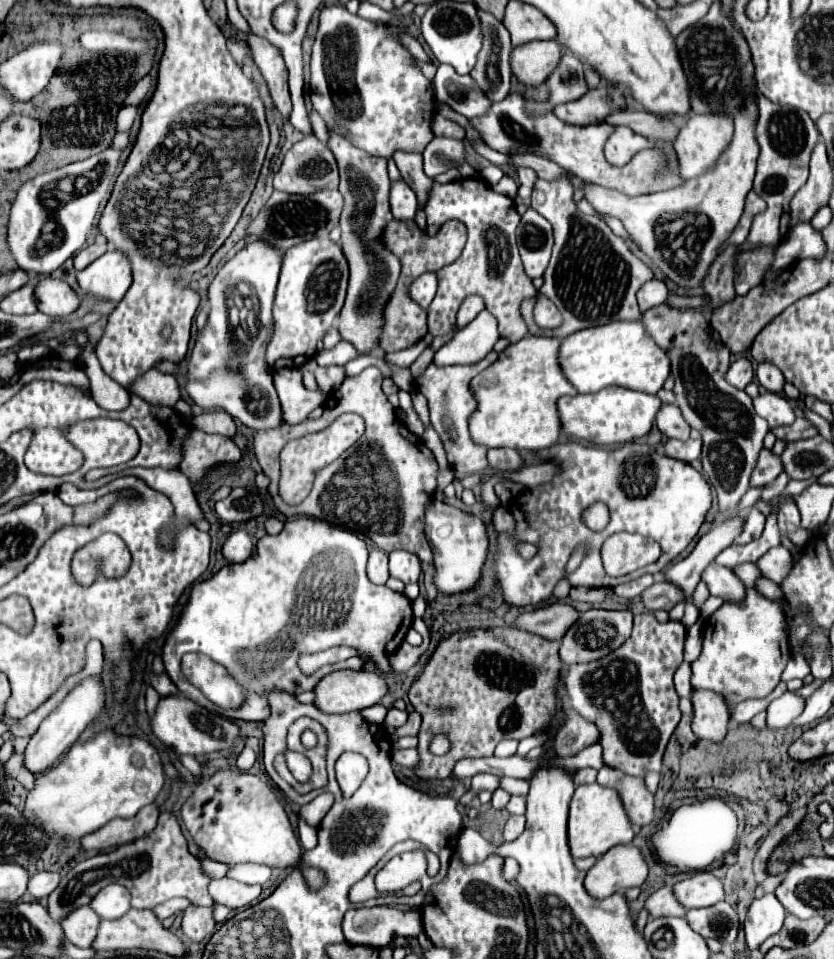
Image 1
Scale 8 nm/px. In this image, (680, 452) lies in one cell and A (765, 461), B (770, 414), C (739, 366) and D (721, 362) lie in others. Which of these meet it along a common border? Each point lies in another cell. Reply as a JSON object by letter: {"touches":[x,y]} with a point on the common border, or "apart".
{"A":"apart","B":"apart","C":"apart","D":{"touches":[701,447]}}

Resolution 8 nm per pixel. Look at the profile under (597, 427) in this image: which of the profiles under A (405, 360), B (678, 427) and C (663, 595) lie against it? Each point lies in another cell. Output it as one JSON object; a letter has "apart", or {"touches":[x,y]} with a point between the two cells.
{"A":"apart","B":{"touches":[656,413]},"C":"apart"}

